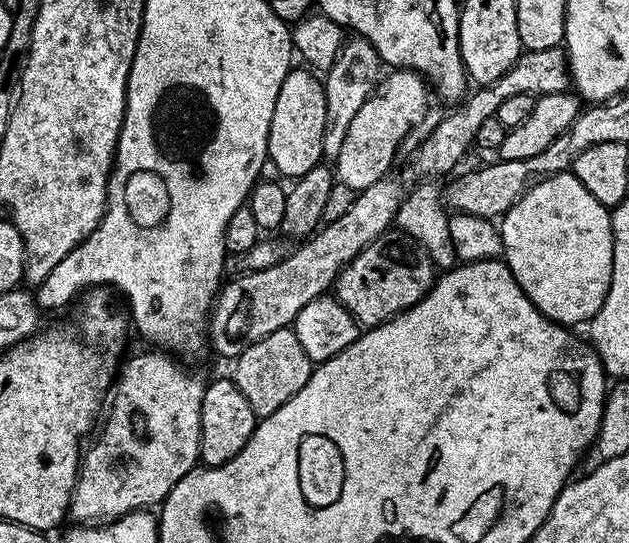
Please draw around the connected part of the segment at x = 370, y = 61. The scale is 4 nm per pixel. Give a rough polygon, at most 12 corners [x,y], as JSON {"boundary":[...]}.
{"boundary":[[360,36],[342,45],[323,78],[321,156],[337,159],[355,112],[383,74]]}

